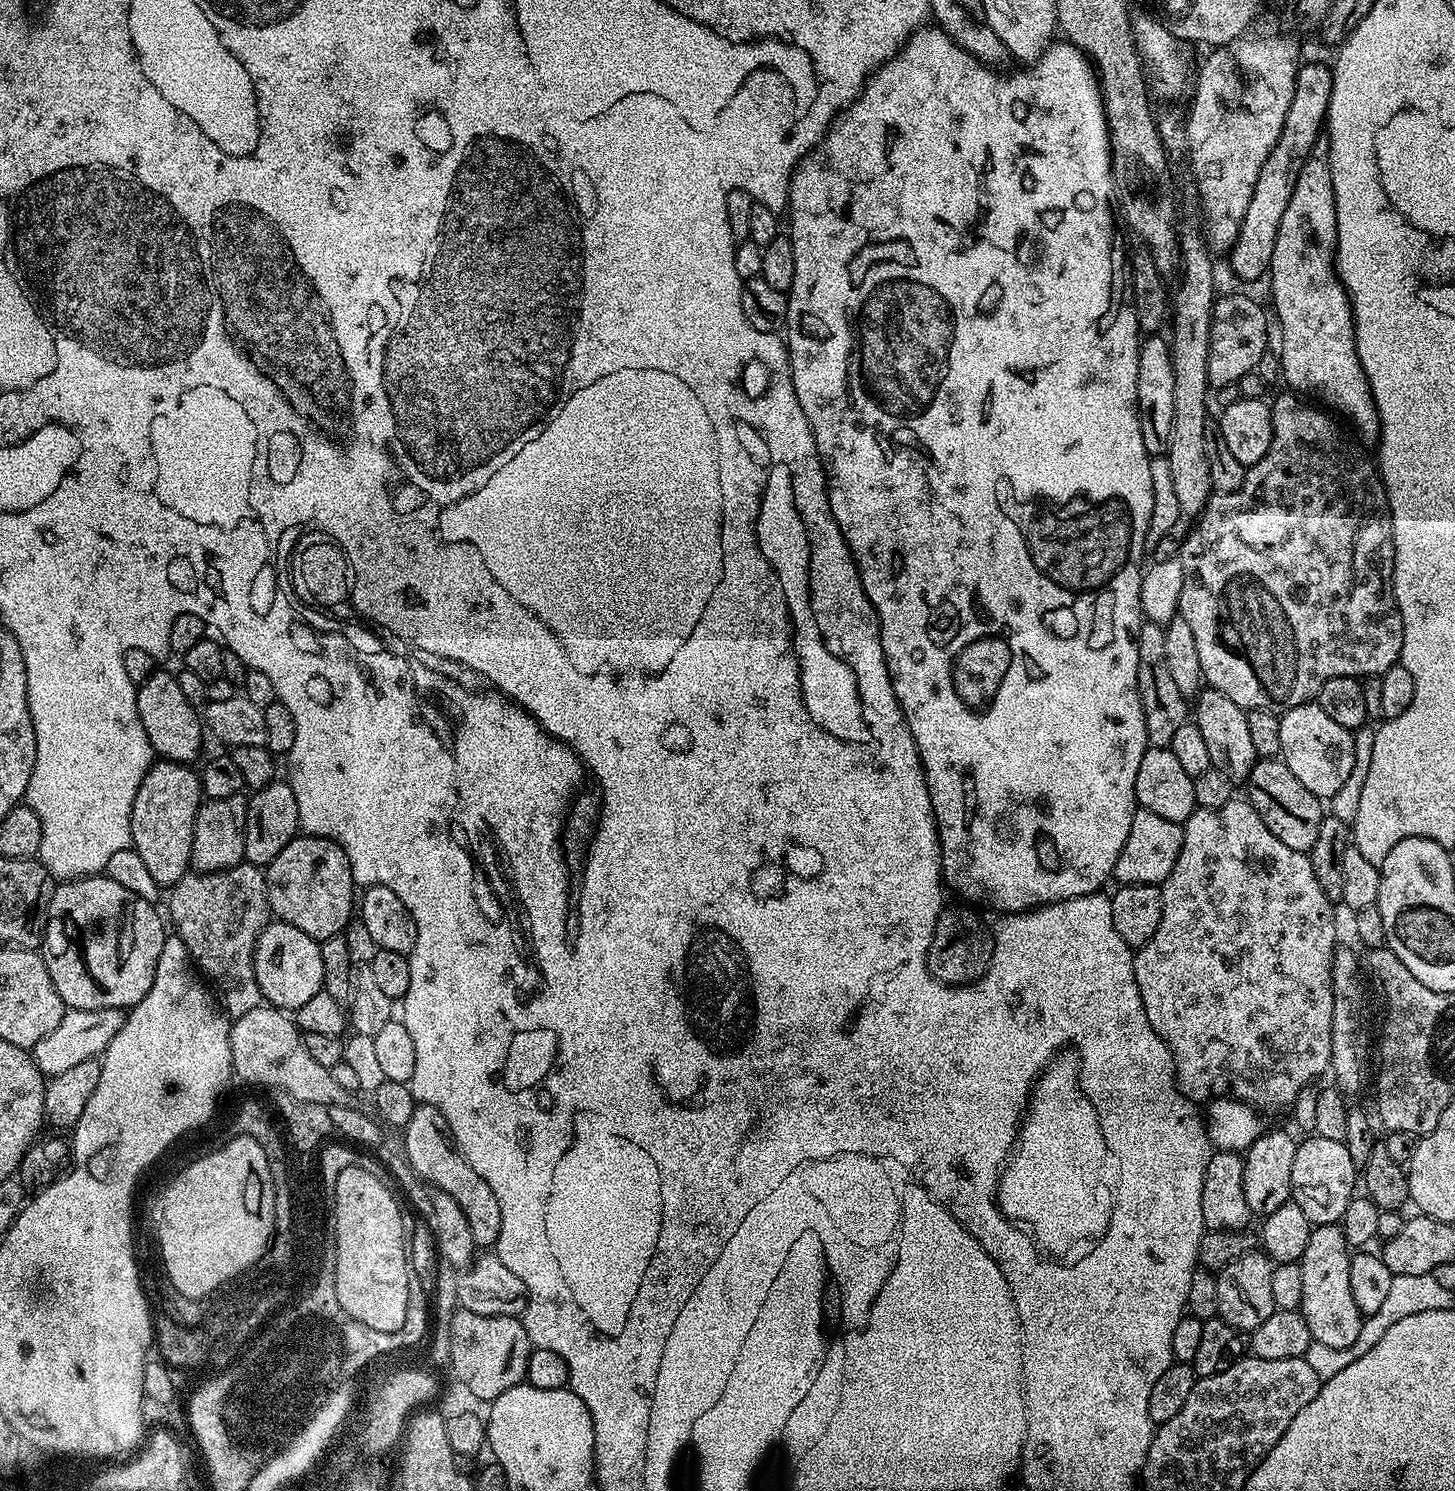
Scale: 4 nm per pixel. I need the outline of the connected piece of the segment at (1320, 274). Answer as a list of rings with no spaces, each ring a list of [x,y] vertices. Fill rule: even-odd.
[[[1323,155],[1309,156],[1301,172],[1298,173],[1298,182],[1294,182],[1294,194],[1290,194],[1290,202],[1282,214],[1282,226],[1278,226],[1278,238],[1274,242],[1271,276],[1272,304],[1276,307],[1274,320],[1275,323],[1276,320],[1280,323],[1280,368],[1284,371],[1285,382],[1289,384],[1285,385],[1293,393],[1303,394],[1305,397],[1317,396],[1321,400],[1317,401],[1325,409],[1333,413],[1341,412],[1342,415],[1352,419],[1357,432],[1355,435],[1361,441],[1375,441],[1380,435],[1380,416],[1376,413],[1376,403],[1358,358],[1356,322],[1352,319],[1352,301],[1348,299],[1348,291],[1340,283],[1340,277],[1336,274],[1334,182],[1332,168]]]

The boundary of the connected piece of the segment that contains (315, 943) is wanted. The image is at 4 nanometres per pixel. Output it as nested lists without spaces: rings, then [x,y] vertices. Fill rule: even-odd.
[[[283,922],[267,924],[258,938],[252,957],[260,995],[273,1008],[298,1009],[323,989],[324,971],[320,941],[310,938],[310,934],[302,934],[302,930],[294,926]]]

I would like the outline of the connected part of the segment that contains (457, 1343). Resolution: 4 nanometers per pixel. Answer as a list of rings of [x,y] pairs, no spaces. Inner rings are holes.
[[[457,1310],[452,1316],[448,1354],[450,1368],[460,1384],[476,1400],[491,1402],[506,1390],[521,1383],[527,1374],[532,1343],[524,1329],[523,1319],[515,1316],[479,1316]]]

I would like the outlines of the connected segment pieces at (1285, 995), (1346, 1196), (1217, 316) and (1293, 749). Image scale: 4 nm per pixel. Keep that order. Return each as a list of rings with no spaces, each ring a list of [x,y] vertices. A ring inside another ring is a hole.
[[[1234,798],[1230,802],[1226,802],[1226,806],[1221,808],[1197,808],[1195,812],[1190,814],[1190,818],[1184,821],[1182,827],[1184,837],[1182,838],[1182,850],[1178,854],[1178,862],[1174,862],[1174,870],[1170,870],[1170,874],[1165,878],[1160,888],[1160,893],[1162,894],[1162,922],[1158,922],[1158,930],[1154,930],[1154,938],[1150,938],[1150,942],[1143,944],[1133,958],[1134,978],[1137,979],[1138,994],[1142,994],[1142,1006],[1146,1010],[1146,1018],[1150,1022],[1150,1026],[1154,1026],[1158,1038],[1162,1038],[1162,1042],[1166,1042],[1166,1046],[1170,1050],[1174,1070],[1176,1071],[1176,1084],[1180,1087],[1186,1099],[1193,1102],[1201,1102],[1200,1100],[1204,1100],[1203,1102],[1243,1100],[1244,1103],[1253,1105],[1265,1113],[1267,1113],[1266,1111],[1272,1112],[1275,1108],[1291,1109],[1292,1103],[1298,1098],[1300,1091],[1315,1085],[1317,1083],[1315,1080],[1323,1072],[1327,1073],[1332,1067],[1332,1027],[1334,1026],[1332,959],[1336,957],[1338,947],[1338,941],[1336,941],[1336,916],[1332,913],[1332,908],[1334,908],[1333,901],[1326,898],[1322,886],[1318,886],[1318,878],[1314,878],[1311,855],[1307,852],[1290,850],[1290,846],[1284,845],[1279,838],[1274,838],[1274,834],[1270,834],[1270,830],[1266,826],[1266,822],[1262,822],[1262,818],[1258,818],[1258,810],[1254,810],[1254,806],[1248,803],[1247,799]]]
[[[1308,1134],[1303,1139],[1297,1143],[1290,1173],[1291,1203],[1297,1204],[1313,1226],[1339,1224],[1346,1206],[1350,1206],[1358,1192],[1358,1170],[1350,1158],[1350,1150],[1346,1150],[1342,1140],[1334,1138]]]
[[[1232,292],[1229,296],[1221,295],[1219,299],[1215,301],[1212,305],[1212,341],[1210,342],[1210,354],[1208,355],[1208,378],[1213,389],[1221,388],[1227,384],[1234,384],[1240,381],[1242,374],[1253,371],[1257,367],[1256,363],[1260,360],[1260,355],[1268,348],[1268,320],[1270,324],[1270,316],[1263,312],[1254,301],[1248,296],[1243,296],[1240,292]]]
[[[1316,702],[1294,706],[1290,711],[1283,713],[1280,716],[1280,729],[1282,730],[1280,756],[1284,764],[1290,766],[1294,778],[1298,778],[1298,782],[1302,782],[1302,786],[1306,786],[1306,790],[1310,790],[1310,794],[1321,798],[1331,798],[1336,795],[1338,790],[1345,786],[1346,780],[1354,768],[1355,738],[1353,733],[1347,728],[1338,726],[1338,722],[1334,722],[1334,718],[1330,718],[1330,714],[1326,714],[1326,710],[1322,710],[1319,703]]]

